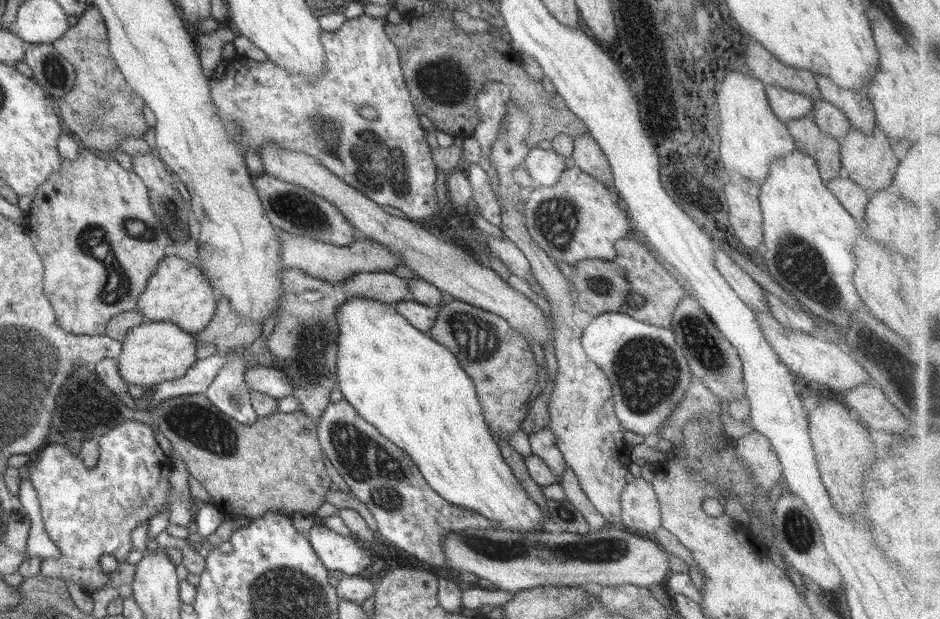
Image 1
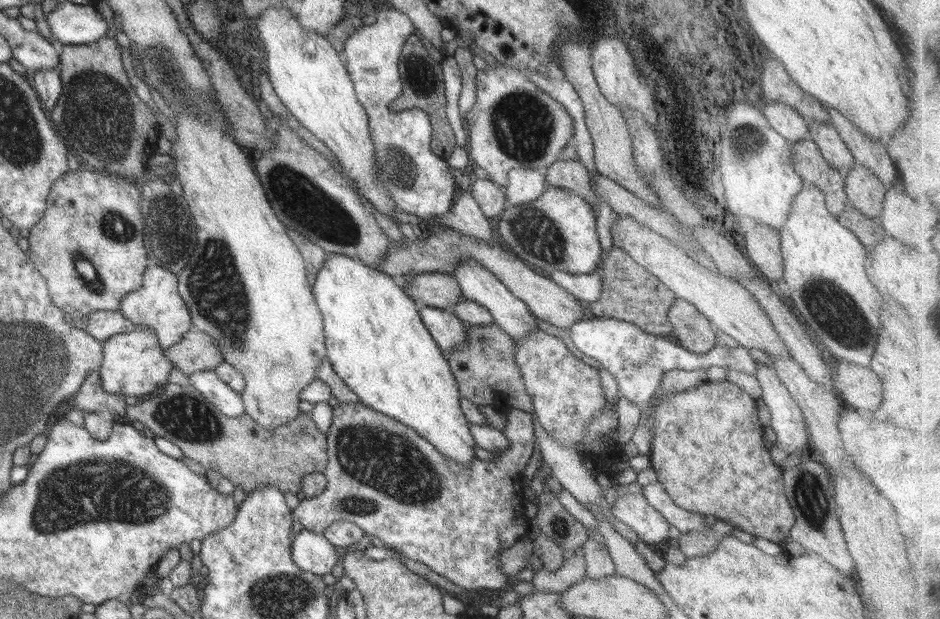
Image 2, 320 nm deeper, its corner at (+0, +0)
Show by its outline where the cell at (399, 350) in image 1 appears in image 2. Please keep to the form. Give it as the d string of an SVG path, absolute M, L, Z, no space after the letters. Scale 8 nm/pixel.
M329 253L322 268L315 276L313 285L311 286L314 293L317 305L323 316L325 345L327 348L327 356L325 357L333 366L334 372L353 390L362 404L369 406L375 411L381 412L394 420L398 420L402 424L406 424L407 427L414 428L422 435L426 440L429 440L447 459L454 462L462 463L463 465L469 465L469 462L474 456L474 437L470 432L469 420L464 416L462 409L460 408L460 391L457 385L457 380L452 374L450 364L445 356L445 353L440 350L437 342L432 338L428 329L422 322L420 313L418 312L419 304L415 300L410 298L410 295L398 285L393 277L388 276L386 273L380 272L378 269L364 264L362 261L355 259L354 257L342 254L342 253Z

